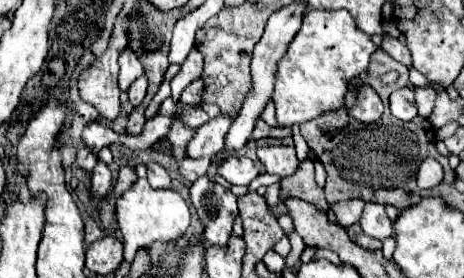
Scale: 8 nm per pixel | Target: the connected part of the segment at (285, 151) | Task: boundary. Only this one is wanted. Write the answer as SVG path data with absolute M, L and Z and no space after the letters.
M260 146L256 152L258 160L262 162L268 174L284 178L298 170L298 158L294 146Z

